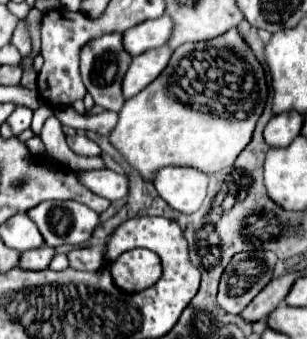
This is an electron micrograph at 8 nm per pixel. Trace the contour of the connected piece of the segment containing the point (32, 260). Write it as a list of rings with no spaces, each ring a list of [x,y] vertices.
[[[42,245],[38,249],[30,249],[30,251],[24,251],[20,255],[20,263],[18,267],[20,269],[34,269],[34,271],[40,271],[40,269],[46,269],[50,265],[54,257],[54,249],[48,247],[48,245]]]

